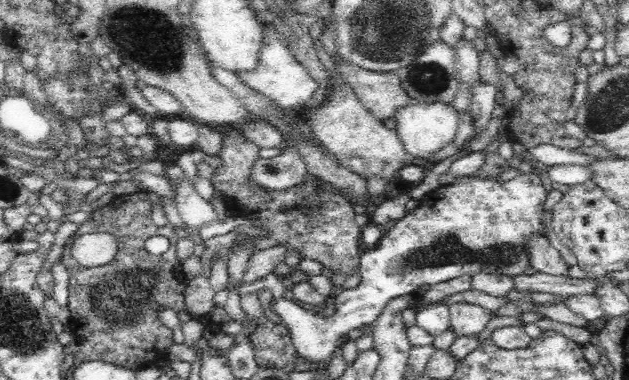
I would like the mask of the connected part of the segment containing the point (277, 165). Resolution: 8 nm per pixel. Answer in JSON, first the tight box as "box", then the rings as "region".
{"box":[251,147,307,191],"region":[[[285,147],[279,155],[257,158],[251,170],[253,181],[271,191],[284,191],[304,183],[307,164],[295,147]]]}

